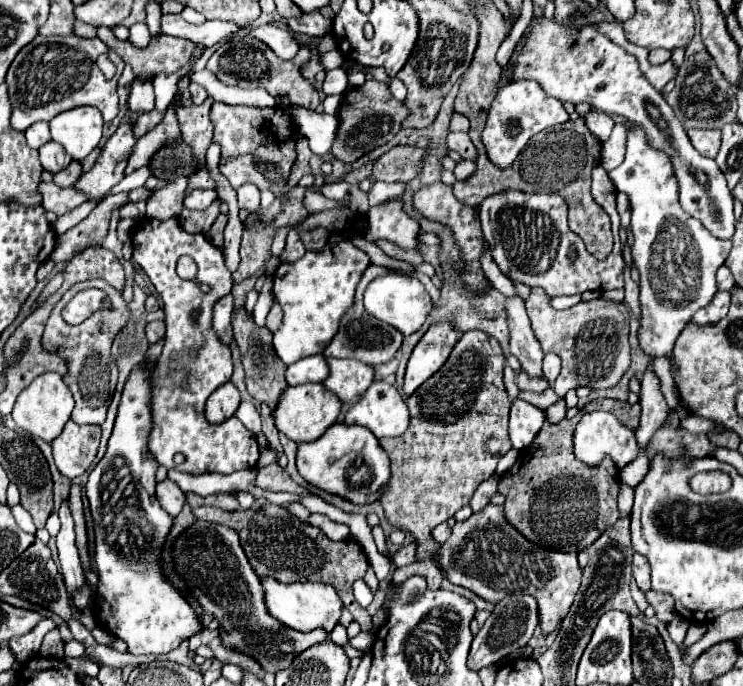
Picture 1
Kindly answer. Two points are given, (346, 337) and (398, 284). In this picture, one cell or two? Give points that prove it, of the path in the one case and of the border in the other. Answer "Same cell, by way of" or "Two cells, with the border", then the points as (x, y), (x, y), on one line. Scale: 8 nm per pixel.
Two cells, with the border (391, 272), (387, 275), (376, 277), (376, 279), (368, 283), (363, 294), (363, 306), (366, 313), (379, 319), (381, 322), (391, 325), (394, 329)

